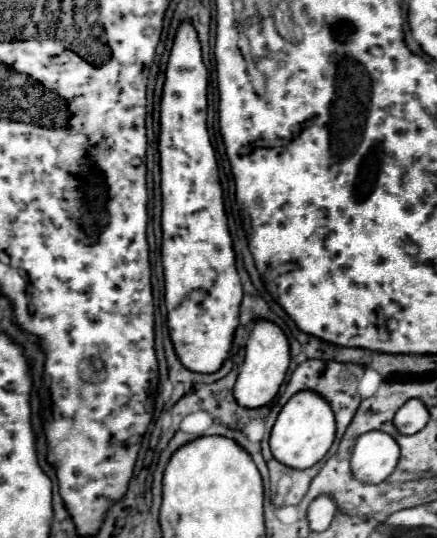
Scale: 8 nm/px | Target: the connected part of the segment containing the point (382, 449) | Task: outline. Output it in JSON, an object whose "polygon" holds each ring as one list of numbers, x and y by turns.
{"polygon":[[383,431,363,433,351,455,351,473,361,483,385,481,399,461,399,445]]}

